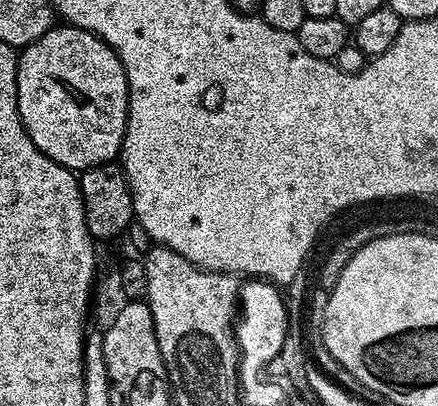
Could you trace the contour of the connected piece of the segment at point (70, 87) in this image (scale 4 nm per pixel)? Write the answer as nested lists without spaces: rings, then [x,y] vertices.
[[[53,26],[19,53],[16,81],[18,114],[42,154],[73,170],[97,168],[119,157],[126,134],[128,83],[118,54],[102,38],[81,28]]]

